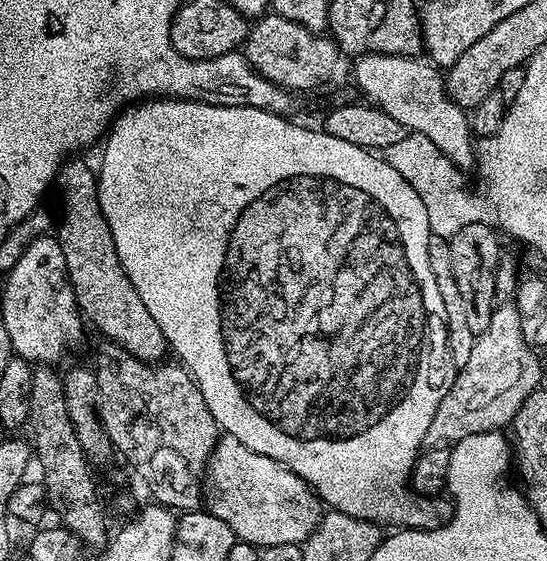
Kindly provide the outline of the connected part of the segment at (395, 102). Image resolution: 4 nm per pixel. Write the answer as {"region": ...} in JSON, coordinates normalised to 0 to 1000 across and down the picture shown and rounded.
{"region":[[[662,98],[649,112],[651,148],[671,182],[713,201],[748,235],[786,244],[837,301],[865,296],[867,242],[857,207],[814,162],[814,135],[788,111],[751,98]]]}

